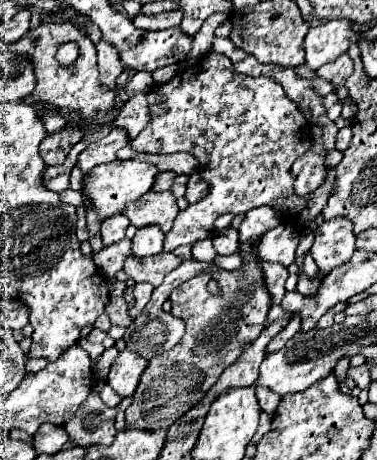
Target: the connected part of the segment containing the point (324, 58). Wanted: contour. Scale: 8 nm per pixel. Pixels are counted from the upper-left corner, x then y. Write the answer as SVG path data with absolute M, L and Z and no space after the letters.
M328 20L322 26L310 28L304 38L304 66L316 72L320 66L336 60L348 50L348 42L358 42L358 34L350 28L350 20Z

